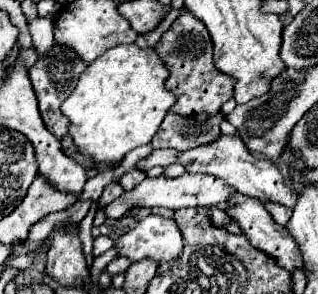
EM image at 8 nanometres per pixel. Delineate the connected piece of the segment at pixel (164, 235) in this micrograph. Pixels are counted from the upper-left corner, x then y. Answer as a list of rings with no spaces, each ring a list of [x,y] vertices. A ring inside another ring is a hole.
[[[147,216],[127,234],[121,234],[113,246],[117,256],[125,256],[131,262],[153,258],[159,266],[175,262],[183,250],[183,234],[175,220],[161,216]]]

